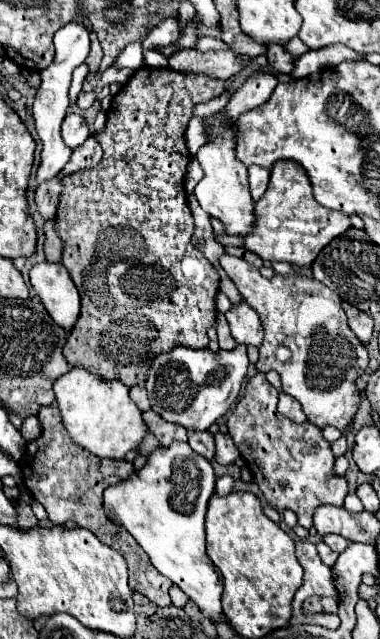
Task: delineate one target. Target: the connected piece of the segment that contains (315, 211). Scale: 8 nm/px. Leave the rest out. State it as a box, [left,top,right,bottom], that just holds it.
[244,160,352,268]

